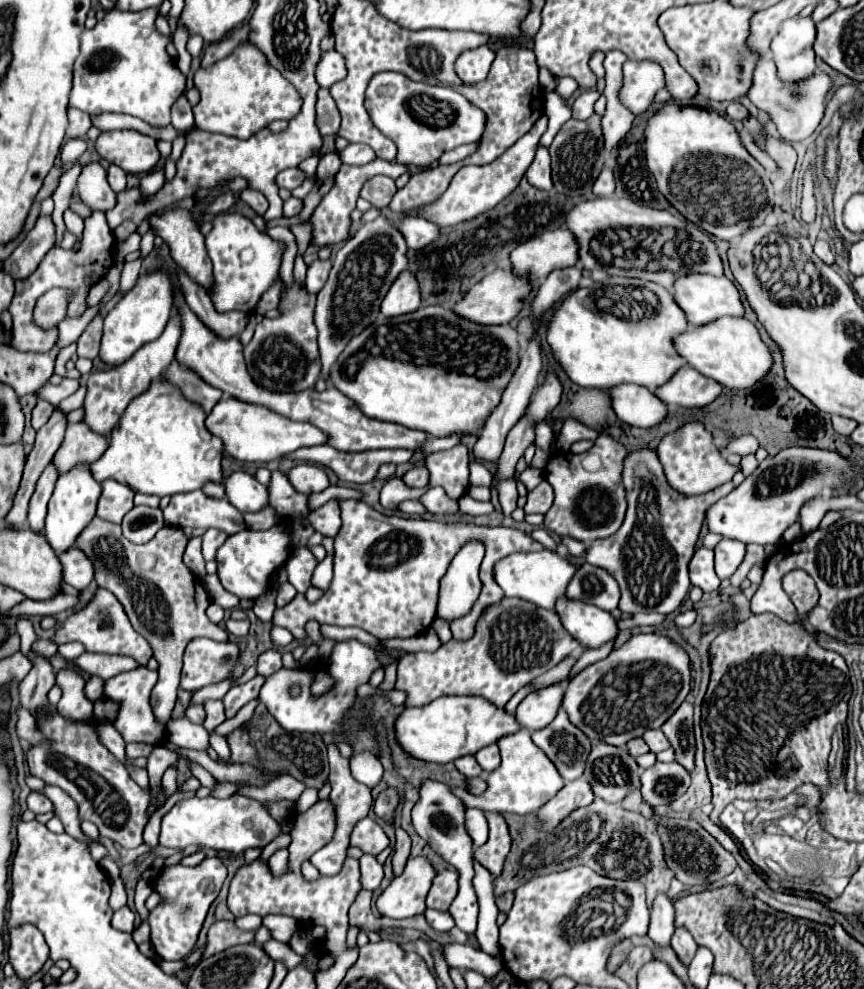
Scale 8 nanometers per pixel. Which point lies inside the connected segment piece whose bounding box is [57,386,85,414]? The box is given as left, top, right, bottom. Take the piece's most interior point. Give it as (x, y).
(74, 401)

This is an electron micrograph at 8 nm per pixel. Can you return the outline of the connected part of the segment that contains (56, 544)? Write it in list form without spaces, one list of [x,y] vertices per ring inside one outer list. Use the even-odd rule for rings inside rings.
[[[79,466],[77,470],[59,476],[55,492],[49,500],[49,512],[45,520],[45,536],[57,554],[63,554],[69,548],[73,548],[81,532],[97,516],[99,496],[101,496],[101,484],[95,482],[95,478],[89,472],[89,466]]]

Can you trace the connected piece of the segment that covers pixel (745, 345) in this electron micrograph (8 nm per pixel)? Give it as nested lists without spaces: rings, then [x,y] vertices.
[[[719,318],[719,322],[711,322],[709,326],[691,328],[677,336],[677,350],[689,366],[715,378],[725,388],[753,388],[773,368],[771,348],[761,340],[759,328],[745,318]]]

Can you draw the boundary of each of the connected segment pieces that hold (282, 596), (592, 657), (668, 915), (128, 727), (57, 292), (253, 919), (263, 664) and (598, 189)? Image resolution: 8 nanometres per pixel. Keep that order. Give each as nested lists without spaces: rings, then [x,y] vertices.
[[[281,584],[277,588],[277,606],[285,606],[287,602],[291,602],[295,598],[297,590],[291,584]]]
[[[609,644],[609,646],[603,646],[603,650],[585,650],[581,656],[579,656],[579,660],[575,662],[575,666],[573,666],[573,670],[571,670],[571,674],[569,674],[569,678],[565,680],[565,682],[569,682],[575,674],[579,674],[583,668],[587,668],[589,664],[593,664],[593,662],[599,662],[599,660],[603,660],[609,652],[613,650],[613,644]]]
[[[659,894],[653,902],[651,926],[649,926],[649,938],[655,942],[657,950],[665,950],[671,946],[671,938],[675,930],[673,920],[675,920],[673,900],[669,900],[665,894]]]
[[[135,668],[105,682],[105,696],[121,702],[121,710],[113,722],[121,736],[159,734],[159,726],[149,706],[149,694],[155,682],[157,672],[149,668]]]
[[[53,288],[45,292],[35,304],[33,322],[45,330],[59,326],[59,322],[67,318],[67,306],[71,298],[73,298],[73,292],[63,290],[63,288]]]
[[[243,916],[243,918],[235,918],[235,924],[241,928],[241,930],[255,930],[255,928],[259,928],[261,926],[261,922],[263,922],[263,918],[261,916]]]
[[[269,648],[265,650],[259,660],[257,660],[257,672],[261,676],[271,676],[273,672],[277,672],[281,668],[281,652],[277,648]]]
[[[605,168],[599,174],[599,178],[595,180],[593,192],[597,196],[613,196],[613,192],[615,192],[615,176],[613,176],[613,170],[611,168]]]

